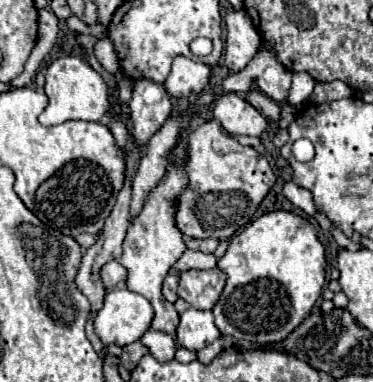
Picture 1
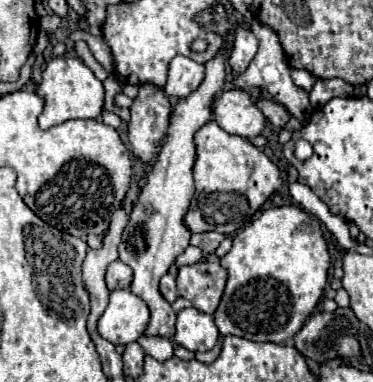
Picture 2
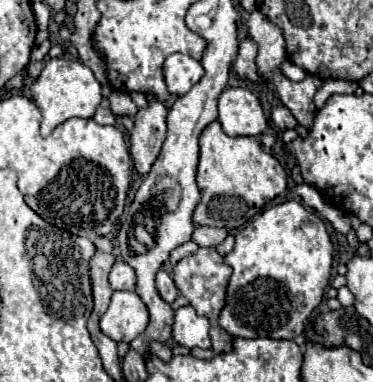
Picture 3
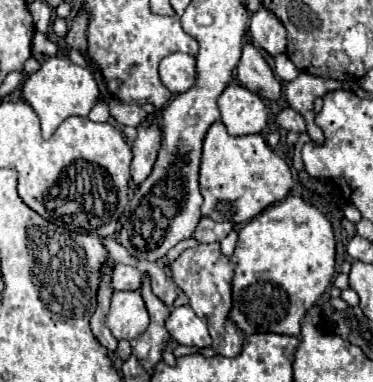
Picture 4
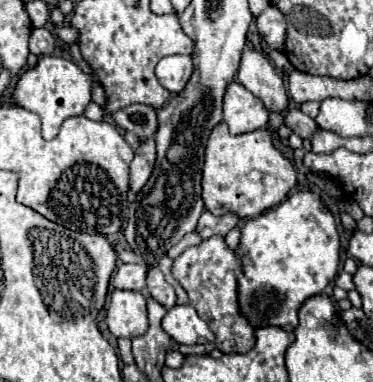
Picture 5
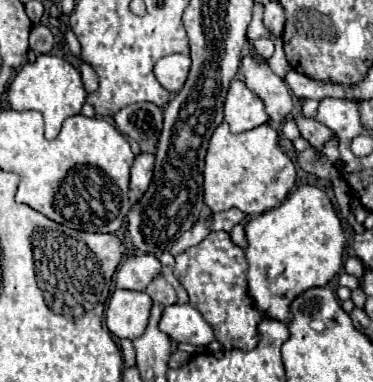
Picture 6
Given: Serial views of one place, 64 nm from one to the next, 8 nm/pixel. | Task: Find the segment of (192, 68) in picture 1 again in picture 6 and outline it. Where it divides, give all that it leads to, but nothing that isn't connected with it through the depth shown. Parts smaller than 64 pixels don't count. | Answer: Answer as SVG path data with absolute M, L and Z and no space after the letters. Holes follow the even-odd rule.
M184 54L164 56L154 66L154 74L158 82L168 92L178 92L184 86L188 70L190 70L190 56L184 56Z

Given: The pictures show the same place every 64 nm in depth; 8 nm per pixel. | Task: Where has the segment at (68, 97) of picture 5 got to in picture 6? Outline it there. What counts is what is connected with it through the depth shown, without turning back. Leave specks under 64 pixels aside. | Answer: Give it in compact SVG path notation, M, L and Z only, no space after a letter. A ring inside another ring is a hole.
M40 54L34 62L28 62L16 72L12 82L6 88L6 100L12 110L36 110L44 116L46 124L46 138L52 140L58 136L62 122L74 114L80 114L86 102L86 90L80 78L80 72L54 54Z

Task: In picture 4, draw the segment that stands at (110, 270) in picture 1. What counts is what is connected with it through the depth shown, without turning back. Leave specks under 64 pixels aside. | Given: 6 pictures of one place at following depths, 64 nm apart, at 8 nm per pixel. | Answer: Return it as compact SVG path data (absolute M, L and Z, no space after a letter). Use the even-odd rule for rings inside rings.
M116 264L112 272L112 288L114 290L140 290L142 272L134 266Z

